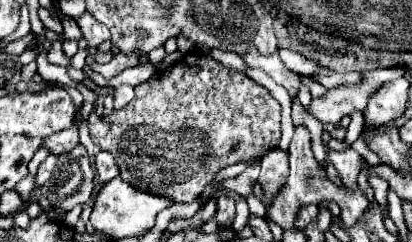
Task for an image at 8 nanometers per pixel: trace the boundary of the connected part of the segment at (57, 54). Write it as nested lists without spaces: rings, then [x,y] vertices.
[[[63,40],[53,41],[51,48],[48,51],[48,61],[52,64],[69,67],[70,58],[68,58],[62,49]]]

